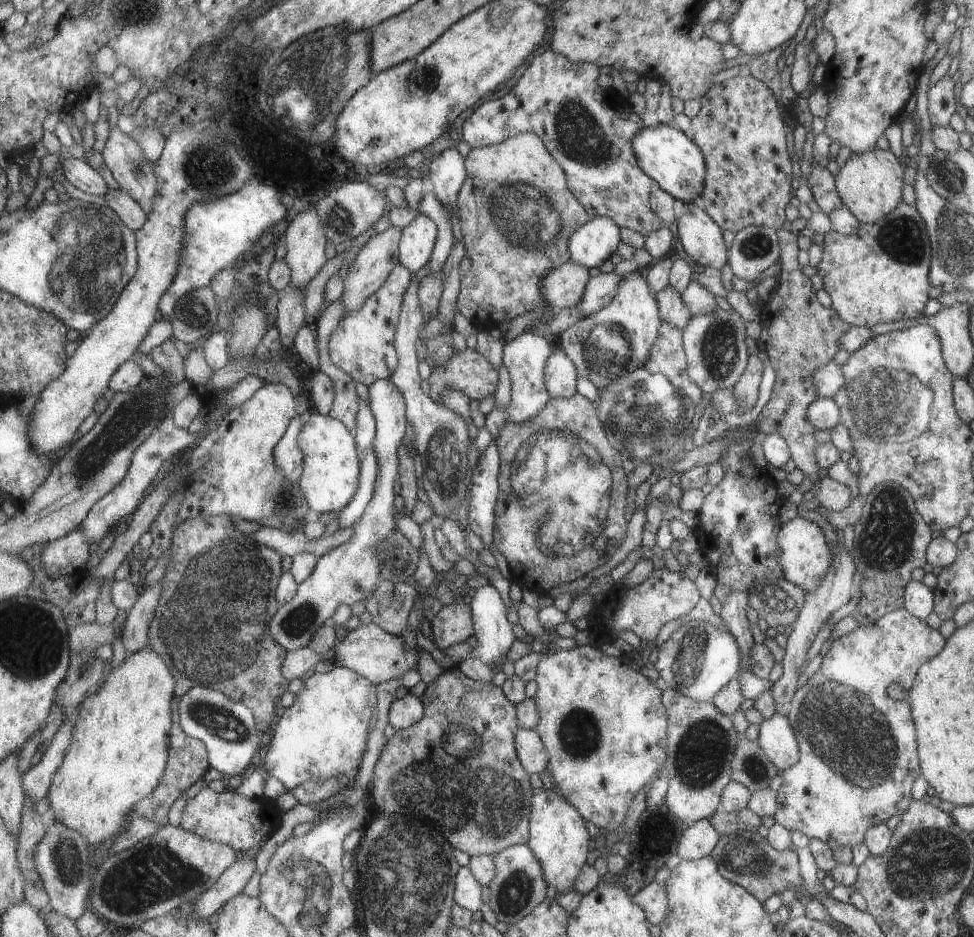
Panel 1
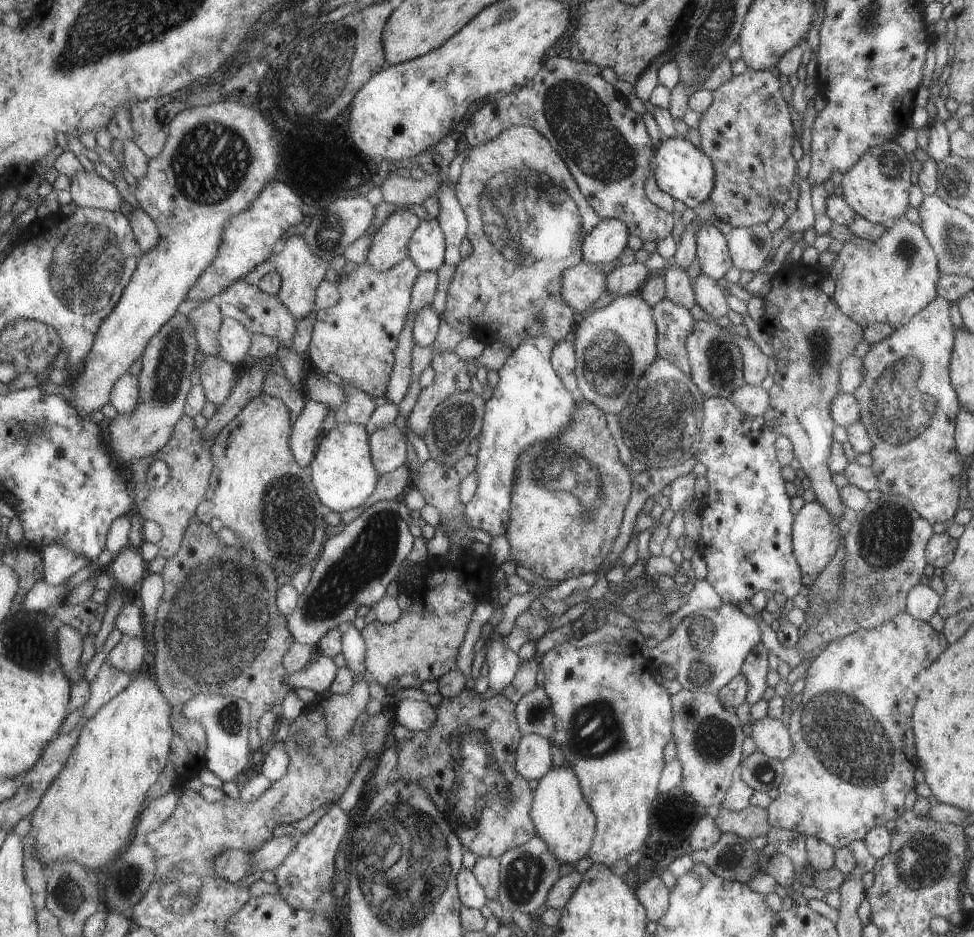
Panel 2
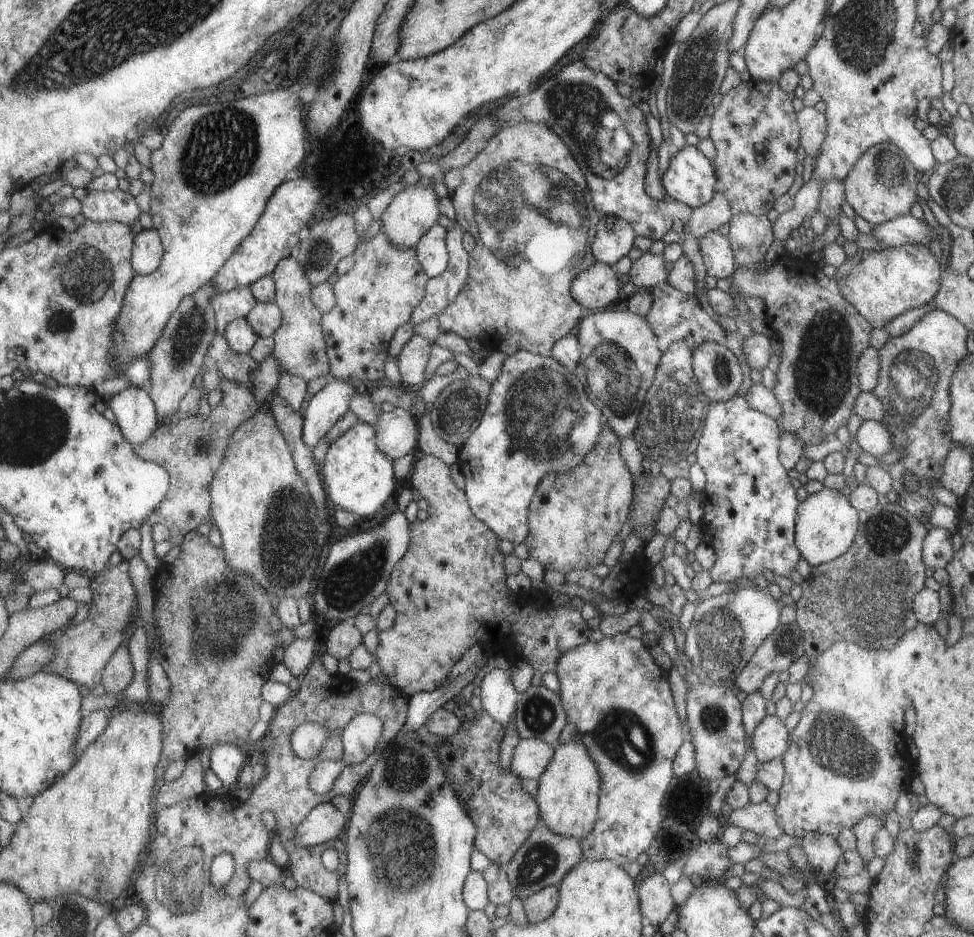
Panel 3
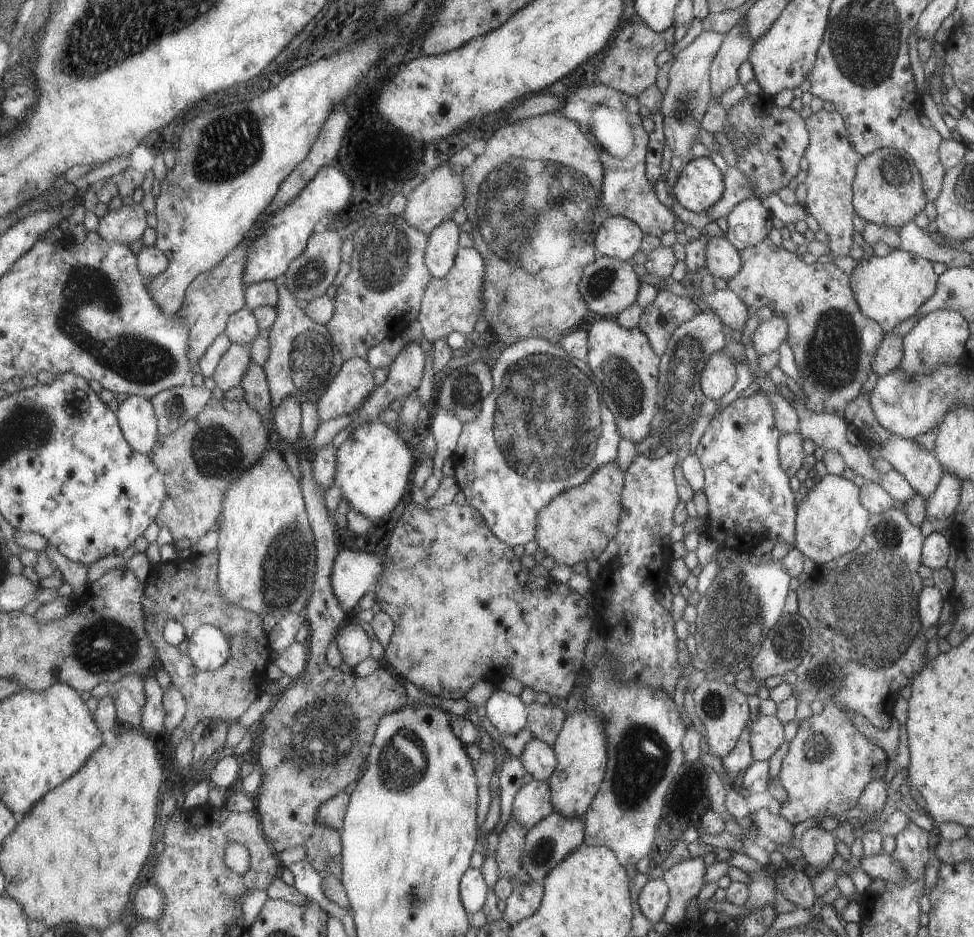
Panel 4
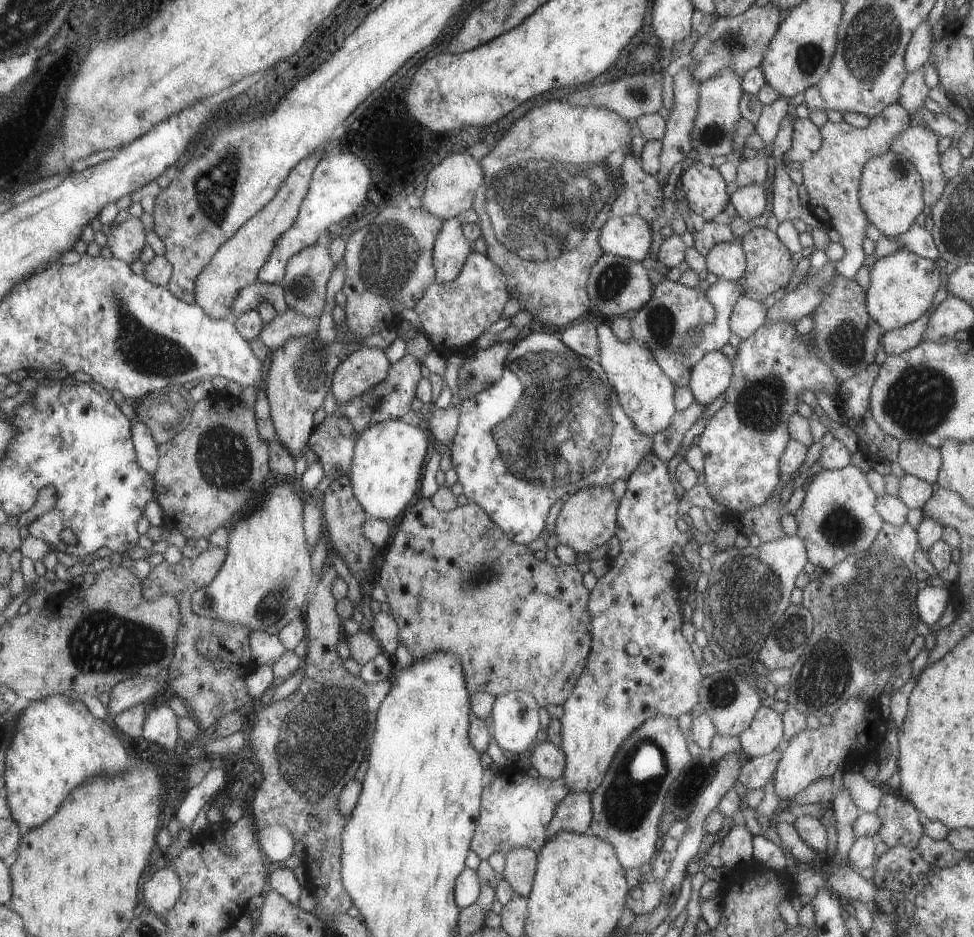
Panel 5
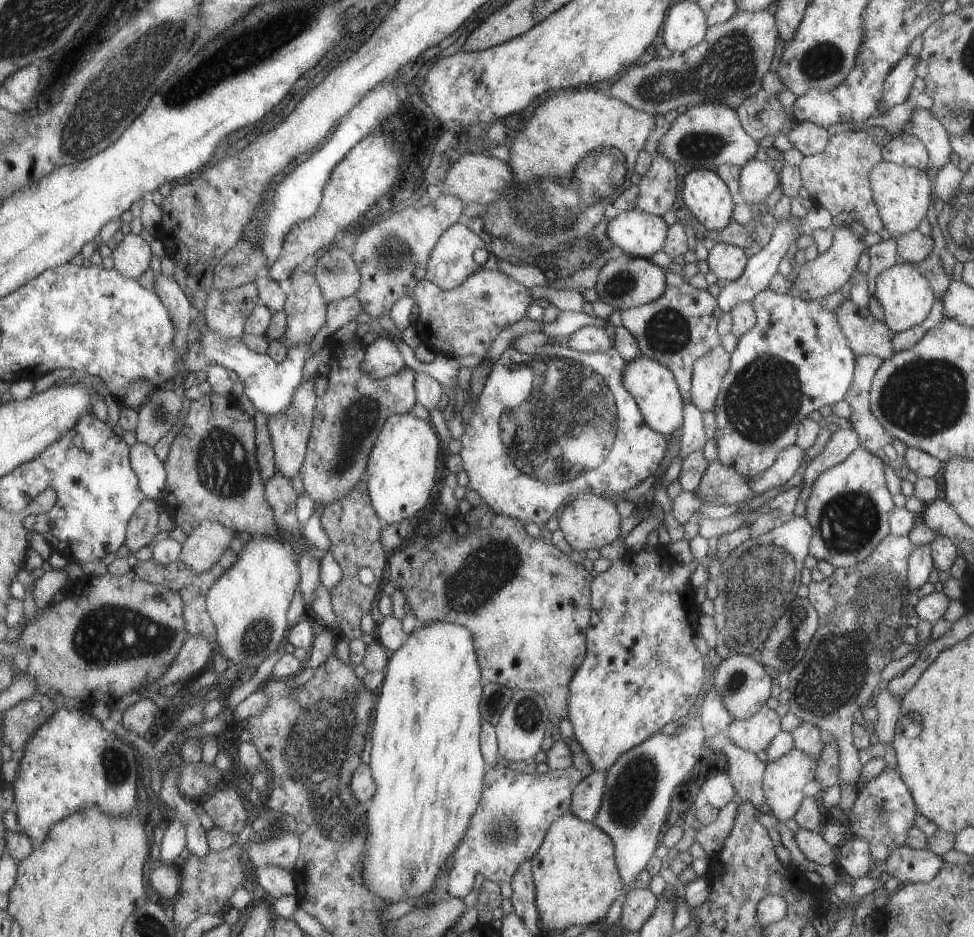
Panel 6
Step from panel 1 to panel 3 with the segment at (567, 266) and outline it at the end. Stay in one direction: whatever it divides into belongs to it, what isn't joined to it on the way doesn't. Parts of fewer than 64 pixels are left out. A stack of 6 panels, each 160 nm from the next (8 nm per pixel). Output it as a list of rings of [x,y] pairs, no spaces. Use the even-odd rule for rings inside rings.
[[[595,262],[572,282],[572,291],[585,308],[601,311],[615,306],[620,286],[613,266]]]

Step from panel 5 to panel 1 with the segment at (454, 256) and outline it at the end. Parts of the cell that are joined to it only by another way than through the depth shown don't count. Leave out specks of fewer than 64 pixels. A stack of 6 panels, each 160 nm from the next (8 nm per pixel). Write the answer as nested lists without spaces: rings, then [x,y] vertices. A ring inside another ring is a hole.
[[[423,213],[416,215],[406,226],[400,242],[400,264],[409,267],[415,274],[421,273],[436,249],[439,227]]]

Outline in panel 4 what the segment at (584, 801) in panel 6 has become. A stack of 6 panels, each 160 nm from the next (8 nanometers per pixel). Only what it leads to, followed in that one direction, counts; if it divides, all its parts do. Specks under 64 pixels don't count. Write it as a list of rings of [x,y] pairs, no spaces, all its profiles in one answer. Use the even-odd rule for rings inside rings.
[[[554,811],[528,830],[526,847],[522,854],[523,869],[529,873],[531,879],[542,882],[561,862],[585,843],[585,839],[585,818],[566,817],[564,814]]]

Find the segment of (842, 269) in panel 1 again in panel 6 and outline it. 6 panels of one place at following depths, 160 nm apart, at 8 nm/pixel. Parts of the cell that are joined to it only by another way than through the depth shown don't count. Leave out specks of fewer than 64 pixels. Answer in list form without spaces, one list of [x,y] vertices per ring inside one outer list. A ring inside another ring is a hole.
[[[904,262],[891,265],[876,276],[873,296],[882,308],[885,324],[896,333],[921,323],[933,304],[933,293],[930,282],[920,270]]]

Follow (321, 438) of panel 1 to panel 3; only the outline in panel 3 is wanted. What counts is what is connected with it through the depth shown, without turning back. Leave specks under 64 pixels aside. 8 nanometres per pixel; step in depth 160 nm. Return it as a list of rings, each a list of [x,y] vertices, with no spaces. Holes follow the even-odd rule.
[[[359,421],[329,444],[321,472],[333,508],[351,511],[357,517],[374,515],[395,493],[396,461],[380,450],[376,438],[375,425]]]

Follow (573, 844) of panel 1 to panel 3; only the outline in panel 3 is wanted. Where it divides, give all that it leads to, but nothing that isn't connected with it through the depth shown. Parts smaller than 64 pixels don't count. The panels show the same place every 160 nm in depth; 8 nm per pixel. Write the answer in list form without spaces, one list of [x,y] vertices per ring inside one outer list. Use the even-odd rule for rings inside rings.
[[[580,734],[572,741],[557,746],[552,763],[541,775],[535,796],[542,823],[557,834],[578,838],[583,842],[596,828],[601,781],[595,759],[583,744]]]

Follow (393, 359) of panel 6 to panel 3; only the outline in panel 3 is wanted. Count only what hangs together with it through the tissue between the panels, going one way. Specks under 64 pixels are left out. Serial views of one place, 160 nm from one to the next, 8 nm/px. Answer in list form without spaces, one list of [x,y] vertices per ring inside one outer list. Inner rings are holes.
[[[335,378],[309,397],[303,409],[303,440],[309,446],[317,446],[317,442],[347,414],[349,402],[356,392],[349,379]]]

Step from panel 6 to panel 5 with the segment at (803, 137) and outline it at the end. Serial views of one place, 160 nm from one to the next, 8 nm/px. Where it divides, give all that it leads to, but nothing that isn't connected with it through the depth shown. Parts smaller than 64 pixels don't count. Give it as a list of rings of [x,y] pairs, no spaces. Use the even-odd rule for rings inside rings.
[[[796,117],[793,123],[791,134],[791,148],[782,155],[789,162],[795,160],[807,160],[816,150],[820,149],[820,129],[812,124],[809,119]]]

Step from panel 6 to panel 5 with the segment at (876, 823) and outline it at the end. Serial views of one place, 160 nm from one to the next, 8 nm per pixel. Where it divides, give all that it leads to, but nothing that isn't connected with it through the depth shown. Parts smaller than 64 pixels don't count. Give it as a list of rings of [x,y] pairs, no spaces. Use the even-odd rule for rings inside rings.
[[[885,792],[874,811],[882,822],[875,834],[876,842],[884,842],[888,847],[901,845],[916,850],[924,832],[917,819],[916,807],[899,795]]]

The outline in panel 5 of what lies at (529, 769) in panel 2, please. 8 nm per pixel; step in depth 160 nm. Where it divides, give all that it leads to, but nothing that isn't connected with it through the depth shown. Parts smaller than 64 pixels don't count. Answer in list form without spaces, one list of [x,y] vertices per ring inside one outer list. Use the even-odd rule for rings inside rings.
[[[545,740],[531,750],[531,764],[542,777],[552,781],[564,776],[567,757],[560,746]]]

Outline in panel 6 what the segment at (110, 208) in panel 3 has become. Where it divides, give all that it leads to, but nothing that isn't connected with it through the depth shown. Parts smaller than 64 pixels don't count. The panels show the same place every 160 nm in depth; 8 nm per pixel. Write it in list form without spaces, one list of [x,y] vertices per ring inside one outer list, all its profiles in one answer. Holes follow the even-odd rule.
[[[132,230],[117,244],[117,248],[111,254],[115,266],[126,277],[136,279],[151,266],[153,250],[151,244]]]

